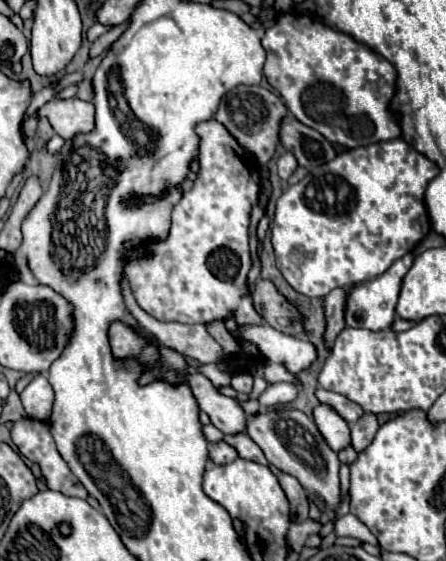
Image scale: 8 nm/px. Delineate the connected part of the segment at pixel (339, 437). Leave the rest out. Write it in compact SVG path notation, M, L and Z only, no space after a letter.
M320 404L313 410L315 424L332 451L338 453L350 445L348 423L331 407Z

